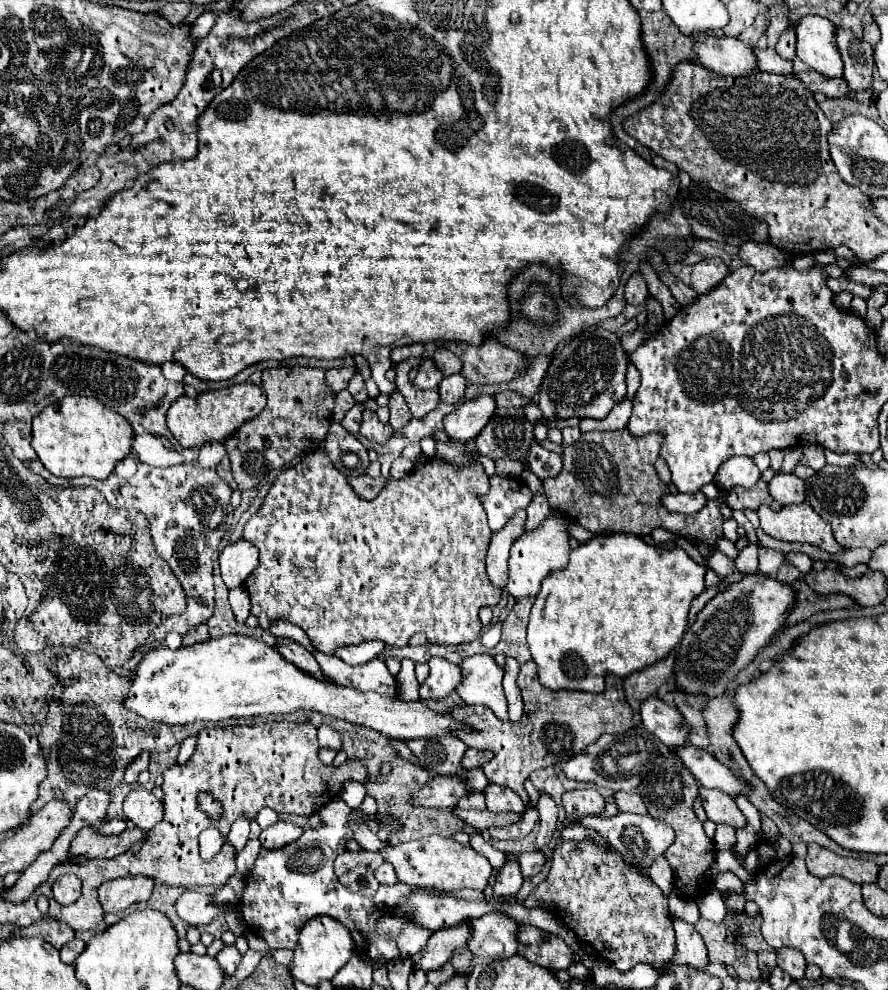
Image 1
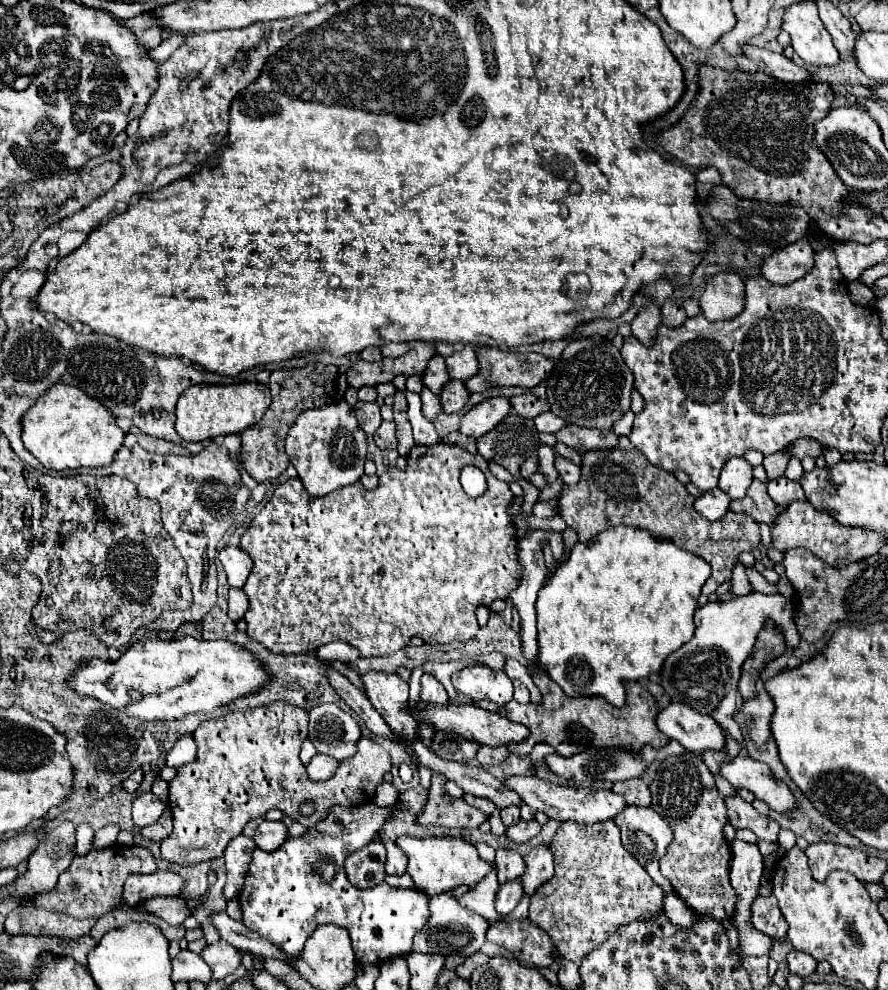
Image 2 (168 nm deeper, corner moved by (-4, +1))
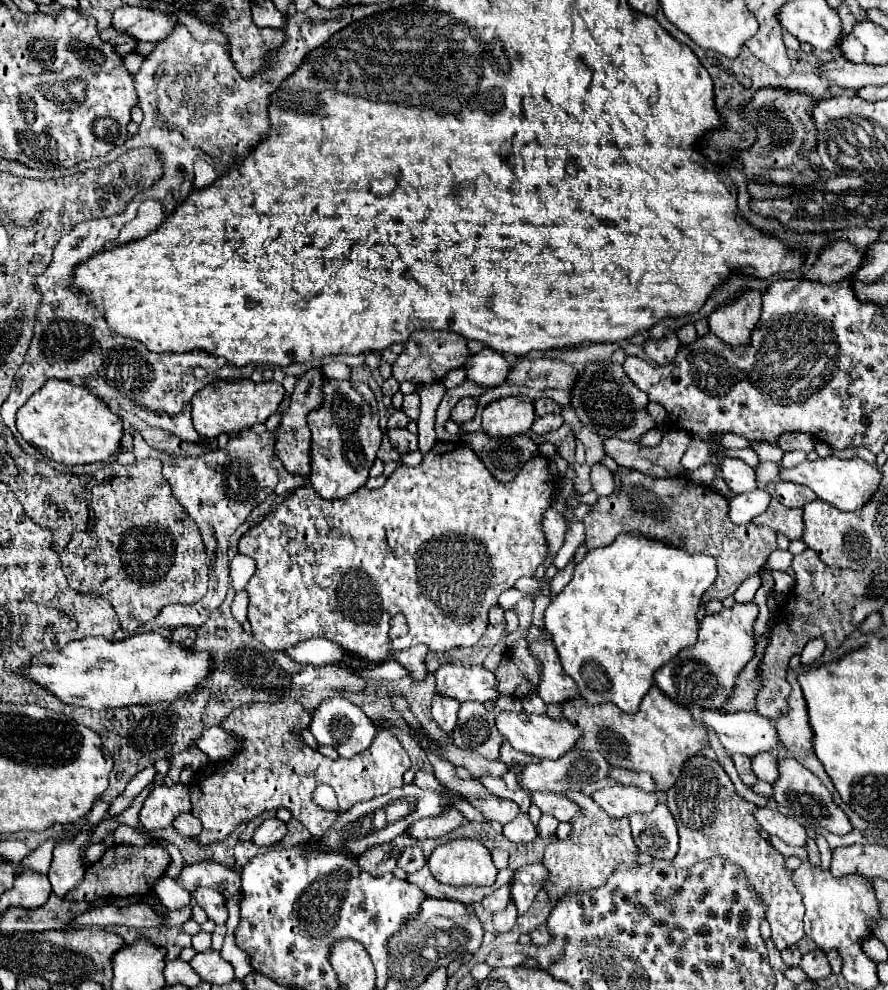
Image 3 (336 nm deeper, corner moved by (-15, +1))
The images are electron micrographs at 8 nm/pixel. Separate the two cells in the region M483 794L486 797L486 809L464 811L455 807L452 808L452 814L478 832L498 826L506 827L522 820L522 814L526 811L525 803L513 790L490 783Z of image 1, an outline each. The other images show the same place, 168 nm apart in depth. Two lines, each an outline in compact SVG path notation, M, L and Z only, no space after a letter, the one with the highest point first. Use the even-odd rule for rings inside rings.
M490 783L483 791L486 797L486 809L494 812L511 812L523 814L526 811L525 803L513 790Z
M452 808L452 814L456 815L461 822L468 826L474 827L478 832L485 829L490 830L498 826L506 827L509 824L517 823L522 820L522 814L513 814L511 812L494 812L484 809L467 810Z

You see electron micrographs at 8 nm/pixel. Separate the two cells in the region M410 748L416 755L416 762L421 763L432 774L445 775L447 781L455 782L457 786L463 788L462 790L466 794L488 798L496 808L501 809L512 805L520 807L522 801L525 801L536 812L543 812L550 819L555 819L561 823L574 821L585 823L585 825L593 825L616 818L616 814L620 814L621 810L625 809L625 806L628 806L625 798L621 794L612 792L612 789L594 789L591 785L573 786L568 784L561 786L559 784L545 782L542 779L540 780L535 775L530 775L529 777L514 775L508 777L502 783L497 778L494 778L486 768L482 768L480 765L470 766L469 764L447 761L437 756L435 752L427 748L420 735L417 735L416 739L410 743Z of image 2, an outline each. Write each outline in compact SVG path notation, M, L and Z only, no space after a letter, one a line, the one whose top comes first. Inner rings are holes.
M420 735L410 743L410 748L416 755L416 762L421 763L432 774L445 775L447 781L455 782L466 794L488 798L500 809L512 805L521 806L521 796L494 778L486 768L444 760L427 748Z
M523 775L508 777L504 781L505 786L510 790L514 790L521 796L528 806L531 806L536 812L547 814L550 819L557 821L574 821L585 823L585 825L593 825L595 823L606 822L616 818L616 814L620 814L621 810L628 806L625 798L621 794L612 792L612 789L594 789L591 785L573 786L571 784L561 786L559 784L551 784L540 780L535 775L524 777Z

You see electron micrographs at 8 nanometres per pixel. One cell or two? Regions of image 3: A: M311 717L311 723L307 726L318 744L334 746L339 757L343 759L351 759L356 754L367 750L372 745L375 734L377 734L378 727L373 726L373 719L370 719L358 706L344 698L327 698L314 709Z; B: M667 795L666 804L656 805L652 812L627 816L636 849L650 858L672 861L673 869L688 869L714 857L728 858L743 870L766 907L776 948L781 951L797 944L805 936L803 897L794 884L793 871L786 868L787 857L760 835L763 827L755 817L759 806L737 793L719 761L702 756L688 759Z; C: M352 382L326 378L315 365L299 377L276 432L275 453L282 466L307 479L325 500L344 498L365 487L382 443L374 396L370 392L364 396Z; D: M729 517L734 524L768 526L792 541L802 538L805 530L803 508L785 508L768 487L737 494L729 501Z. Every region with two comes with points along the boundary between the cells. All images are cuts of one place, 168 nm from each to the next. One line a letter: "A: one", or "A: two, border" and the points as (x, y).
A: one
B: two, border (667, 804), (667, 808), (676, 824), (678, 835), (678, 848), (672, 860)
C: two, border (325, 377), (320, 388), (320, 404), (305, 416), (310, 433), (310, 470), (307, 478)
D: two, border (773, 497), (769, 505), (752, 520), (753, 522)

